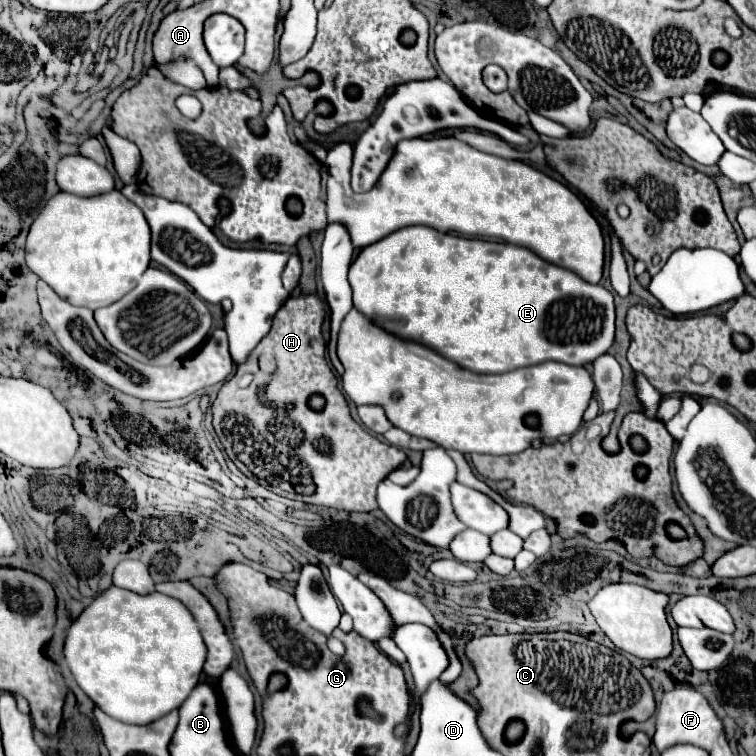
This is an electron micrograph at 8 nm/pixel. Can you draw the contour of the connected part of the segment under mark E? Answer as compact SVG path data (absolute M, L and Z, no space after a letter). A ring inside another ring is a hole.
M415 225L403 227L365 247L349 269L353 305L389 333L423 343L443 357L475 373L507 373L543 361L587 365L607 353L615 335L613 295L583 281L577 273L547 263L533 251L483 239L465 239ZM583 323L585 329L569 331L561 325Z

